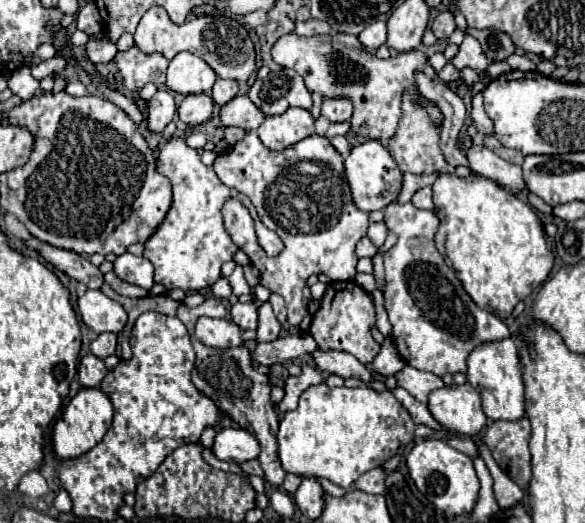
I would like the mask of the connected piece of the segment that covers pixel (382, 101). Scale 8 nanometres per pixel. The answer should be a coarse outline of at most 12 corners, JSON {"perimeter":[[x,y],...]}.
{"perimeter":[[357,36],[279,38],[273,60],[353,102],[359,136],[387,142],[419,50],[379,60]]}

